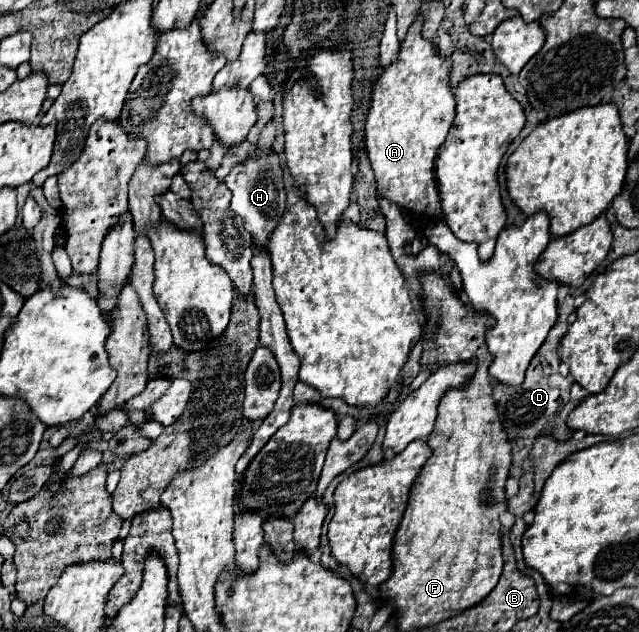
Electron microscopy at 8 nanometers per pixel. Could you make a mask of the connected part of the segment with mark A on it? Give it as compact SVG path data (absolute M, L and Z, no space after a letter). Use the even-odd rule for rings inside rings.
M418 17L410 25L406 39L400 45L398 61L392 63L378 77L378 81L374 85L372 105L370 105L370 113L366 119L364 143L366 143L366 153L370 159L370 165L376 175L380 197L388 199L390 203L398 205L400 209L408 211L410 215L424 217L424 219L440 219L442 209L440 209L440 197L438 197L438 189L436 189L434 161L436 161L440 145L444 143L444 139L448 137L448 131L452 127L452 121L456 115L456 111L454 111L456 103L454 103L454 95L452 95L452 89L448 83L450 63L446 59L442 59L440 53L436 51L436 47L420 35L420 27L422 27L422 17Z

